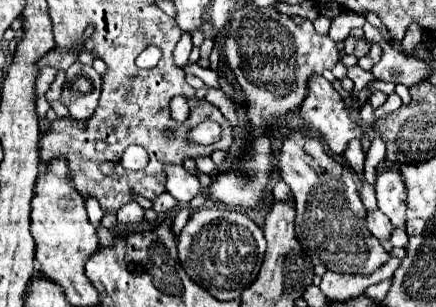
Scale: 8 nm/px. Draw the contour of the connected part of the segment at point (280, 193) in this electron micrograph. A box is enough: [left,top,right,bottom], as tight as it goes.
[272,179,294,201]

